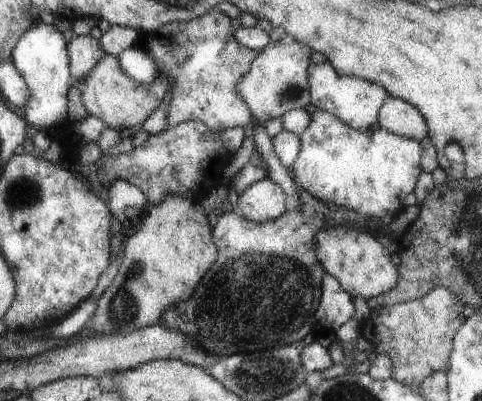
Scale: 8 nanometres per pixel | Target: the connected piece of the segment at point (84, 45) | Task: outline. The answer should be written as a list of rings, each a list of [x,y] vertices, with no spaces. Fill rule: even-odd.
[[[89,34],[72,37],[66,43],[66,52],[68,59],[68,70],[72,82],[79,84],[84,80],[84,76],[104,58],[99,40],[92,38]]]

